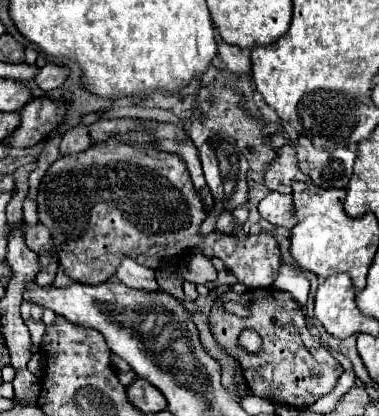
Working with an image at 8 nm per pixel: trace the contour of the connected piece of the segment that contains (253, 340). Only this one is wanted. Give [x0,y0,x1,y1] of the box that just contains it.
[240,330,260,352]

